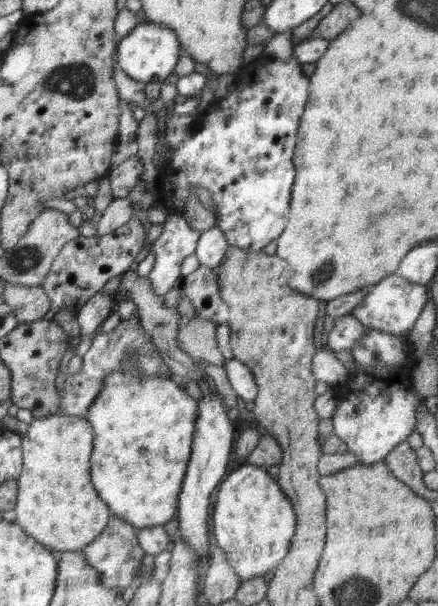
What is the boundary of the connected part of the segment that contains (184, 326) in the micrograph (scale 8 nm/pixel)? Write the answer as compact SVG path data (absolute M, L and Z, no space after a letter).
M180 315L179 331L176 340L180 349L188 353L194 360L202 360L206 364L223 366L226 359L220 352L219 339L216 336L218 322L195 316L188 320Z

